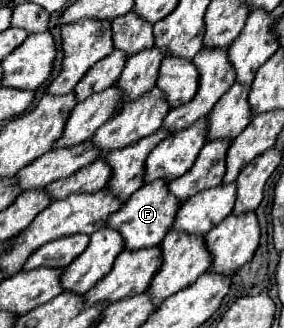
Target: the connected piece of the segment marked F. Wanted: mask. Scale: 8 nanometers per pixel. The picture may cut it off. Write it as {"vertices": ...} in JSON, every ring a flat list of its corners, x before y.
{"vertices":[[153,181,153,185,143,185,139,191,135,191,129,201,109,217,107,227,123,235,127,249,153,247,159,245,167,235,169,225,173,225,173,213,177,213,179,205,181,201,177,201,177,197,169,197,169,187,165,181]]}

